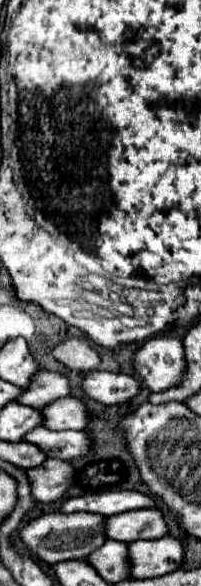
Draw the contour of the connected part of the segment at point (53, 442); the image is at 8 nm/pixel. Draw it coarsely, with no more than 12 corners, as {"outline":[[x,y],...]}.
{"outline":[[28,431],[22,441],[62,461],[92,447],[84,431]]}

